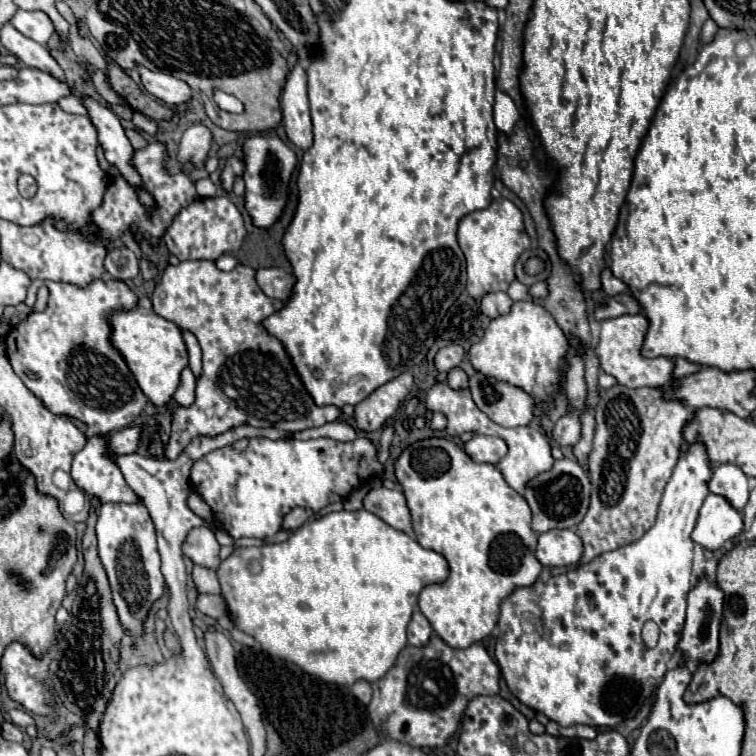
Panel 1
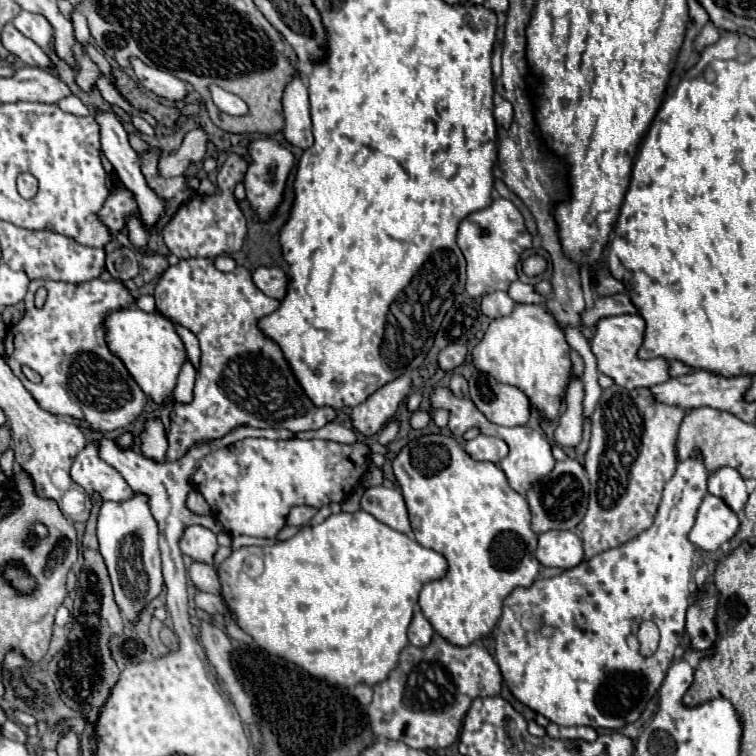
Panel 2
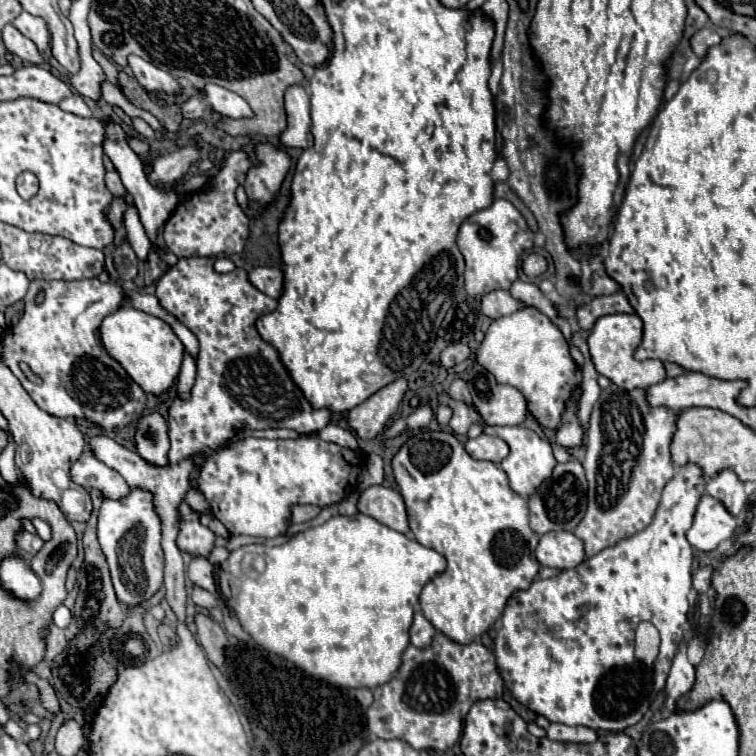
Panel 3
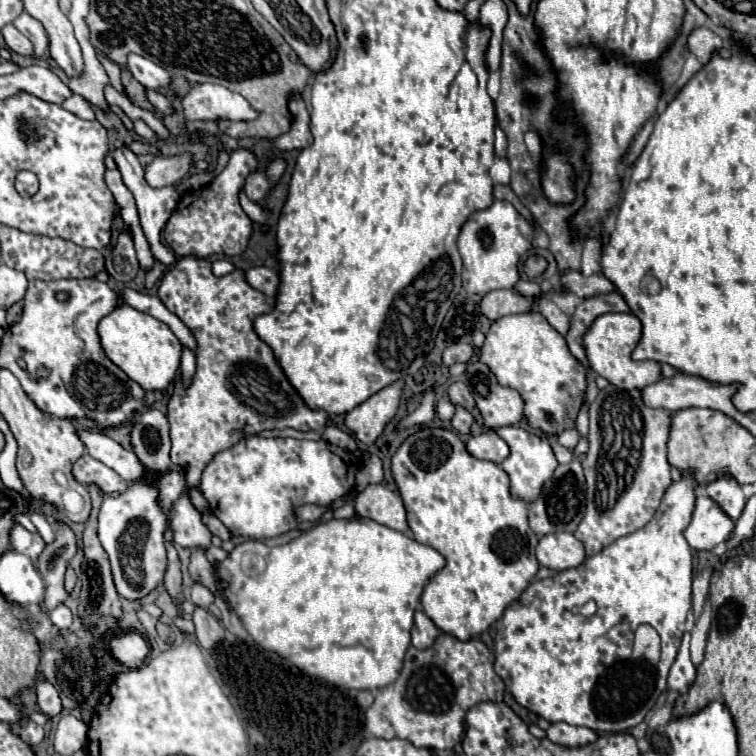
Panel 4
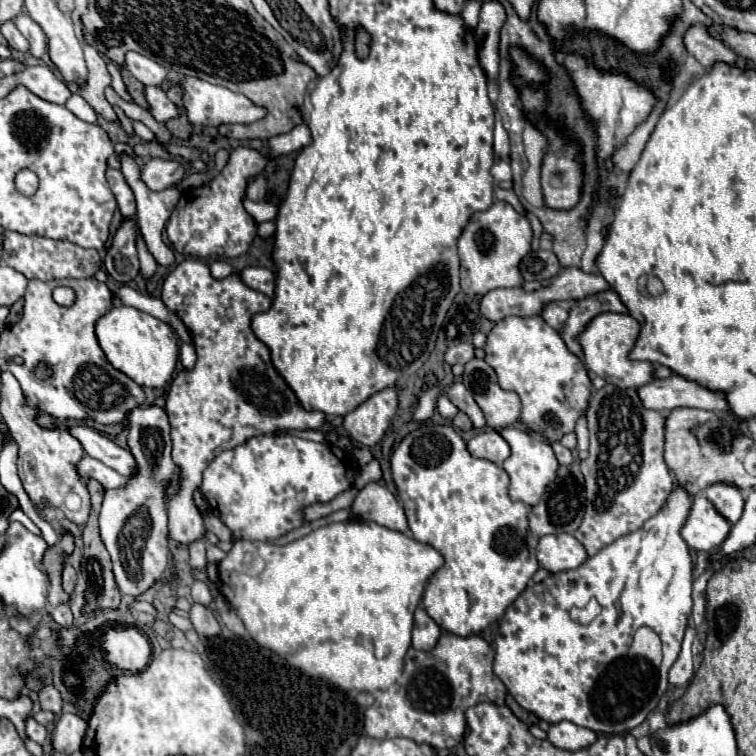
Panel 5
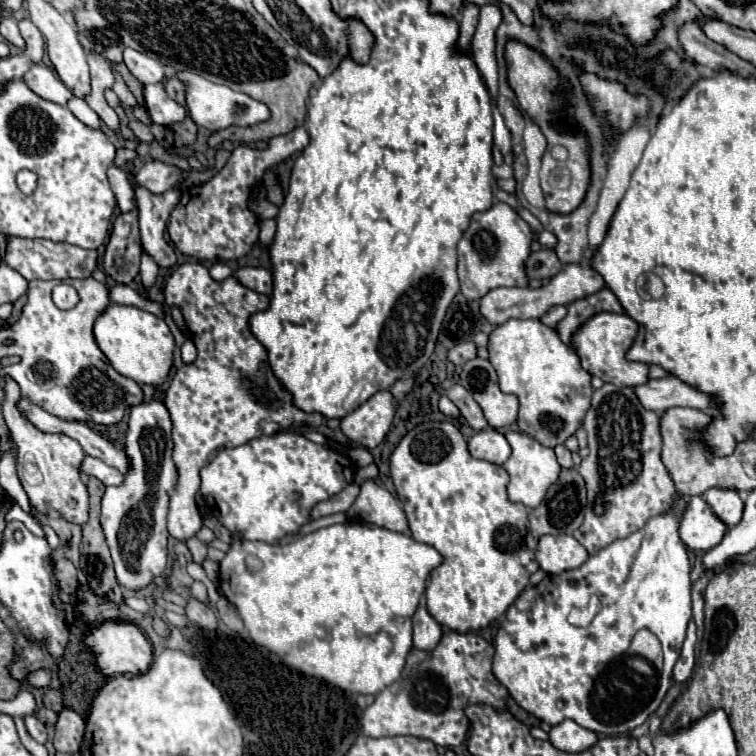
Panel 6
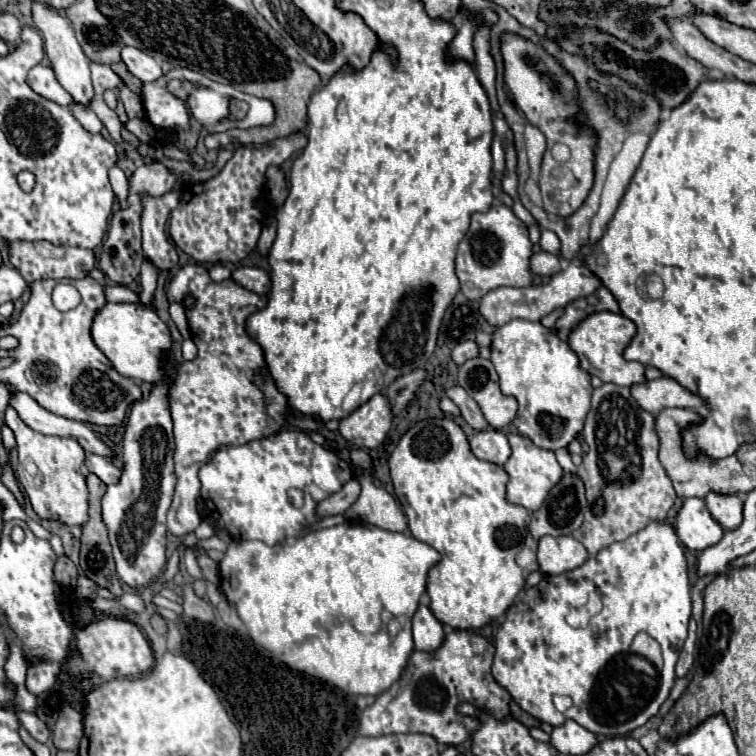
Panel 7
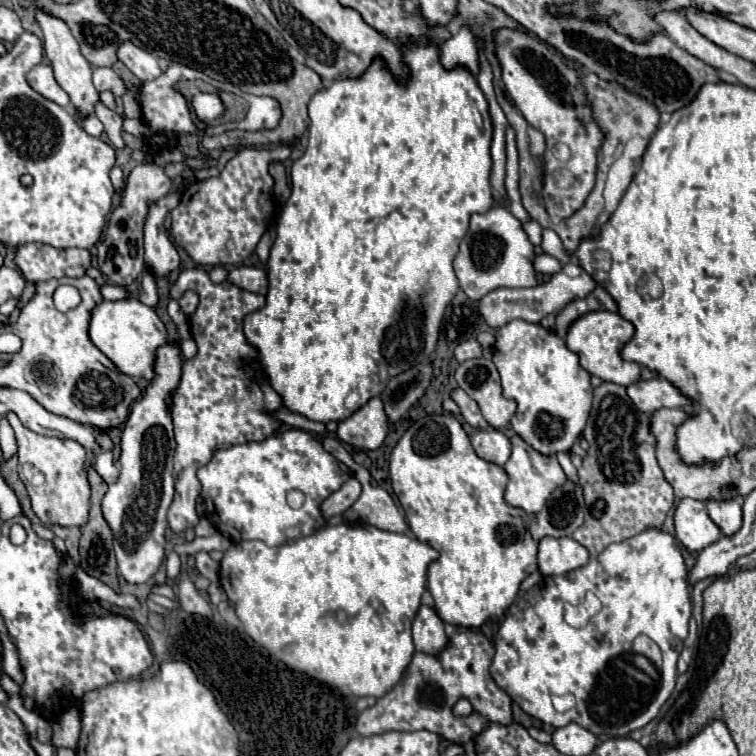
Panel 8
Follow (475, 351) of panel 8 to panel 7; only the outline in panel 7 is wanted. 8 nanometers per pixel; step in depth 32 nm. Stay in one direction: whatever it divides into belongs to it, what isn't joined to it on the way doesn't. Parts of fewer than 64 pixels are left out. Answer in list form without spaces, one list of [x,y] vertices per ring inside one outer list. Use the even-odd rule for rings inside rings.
[[[466,340],[466,342],[460,342],[454,350],[452,350],[452,360],[460,366],[462,362],[470,360],[470,358],[476,358],[478,356],[478,346],[474,340]]]

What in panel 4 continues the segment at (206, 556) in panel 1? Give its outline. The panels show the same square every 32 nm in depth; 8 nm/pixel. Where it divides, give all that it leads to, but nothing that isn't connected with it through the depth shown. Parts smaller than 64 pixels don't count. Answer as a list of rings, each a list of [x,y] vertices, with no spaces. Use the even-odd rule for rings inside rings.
[[[188,494],[176,502],[176,514],[172,518],[172,528],[176,530],[174,542],[182,548],[206,550],[212,544],[212,532],[202,524],[200,512],[192,506]]]

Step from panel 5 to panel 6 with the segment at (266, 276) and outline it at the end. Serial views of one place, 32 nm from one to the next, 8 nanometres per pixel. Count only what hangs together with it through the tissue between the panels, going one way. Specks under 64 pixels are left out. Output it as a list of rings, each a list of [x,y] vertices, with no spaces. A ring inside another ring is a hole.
[[[240,268],[234,274],[246,288],[258,294],[272,294],[272,272],[266,268]]]

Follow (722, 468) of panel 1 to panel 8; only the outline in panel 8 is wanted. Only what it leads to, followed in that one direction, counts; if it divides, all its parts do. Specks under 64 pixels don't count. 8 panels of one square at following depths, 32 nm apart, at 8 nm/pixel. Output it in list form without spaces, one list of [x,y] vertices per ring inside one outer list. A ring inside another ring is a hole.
[[[706,500],[710,518],[720,526],[724,536],[732,536],[742,526],[742,506],[738,500]]]

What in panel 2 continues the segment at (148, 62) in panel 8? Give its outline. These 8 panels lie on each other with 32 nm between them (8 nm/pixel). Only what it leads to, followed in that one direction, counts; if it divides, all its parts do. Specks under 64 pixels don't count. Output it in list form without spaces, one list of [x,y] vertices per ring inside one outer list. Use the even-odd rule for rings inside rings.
[[[132,58],[132,68],[134,68],[140,84],[146,90],[150,90],[152,94],[156,94],[168,102],[180,102],[188,96],[188,86],[182,80],[178,80],[176,76],[172,76],[164,70],[158,70],[158,68],[150,68],[136,58]]]

